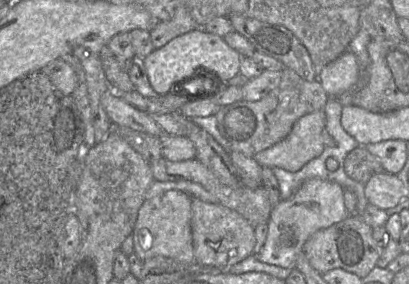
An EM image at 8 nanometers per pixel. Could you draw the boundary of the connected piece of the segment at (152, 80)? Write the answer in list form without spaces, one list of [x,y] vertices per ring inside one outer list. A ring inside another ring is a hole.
[[[202,28],[178,36],[159,49],[153,50],[144,58],[144,67],[149,83],[158,95],[165,95],[176,88],[182,81],[192,81],[197,78],[211,77],[204,74],[213,73],[216,84],[222,80],[229,83],[239,74],[243,56],[231,48],[222,37],[208,33]]]

